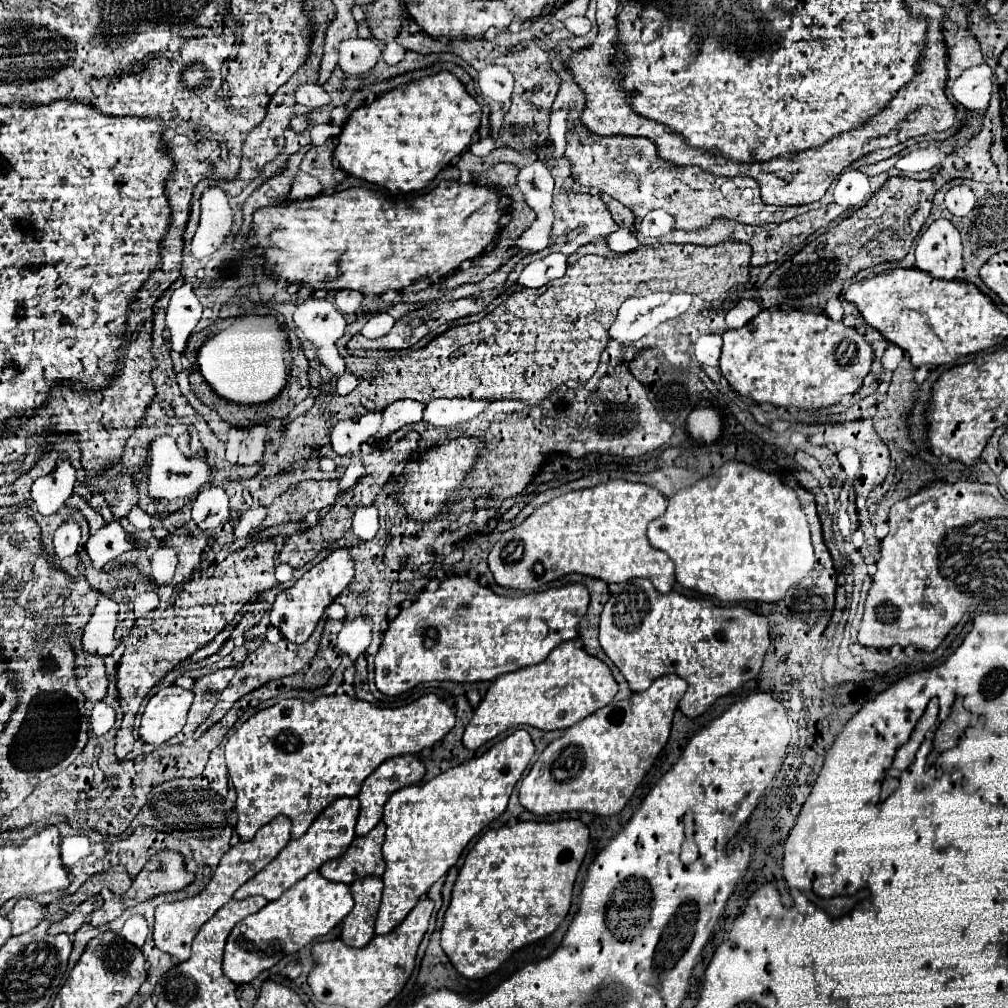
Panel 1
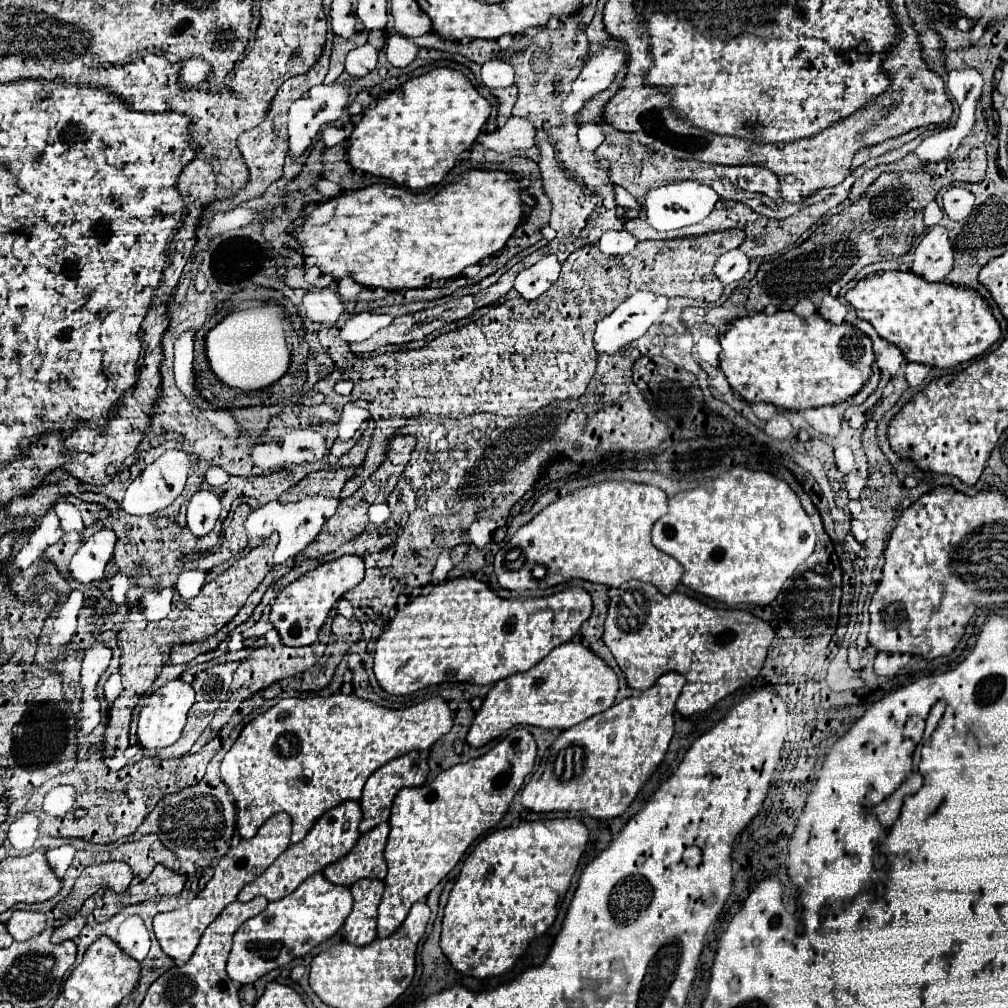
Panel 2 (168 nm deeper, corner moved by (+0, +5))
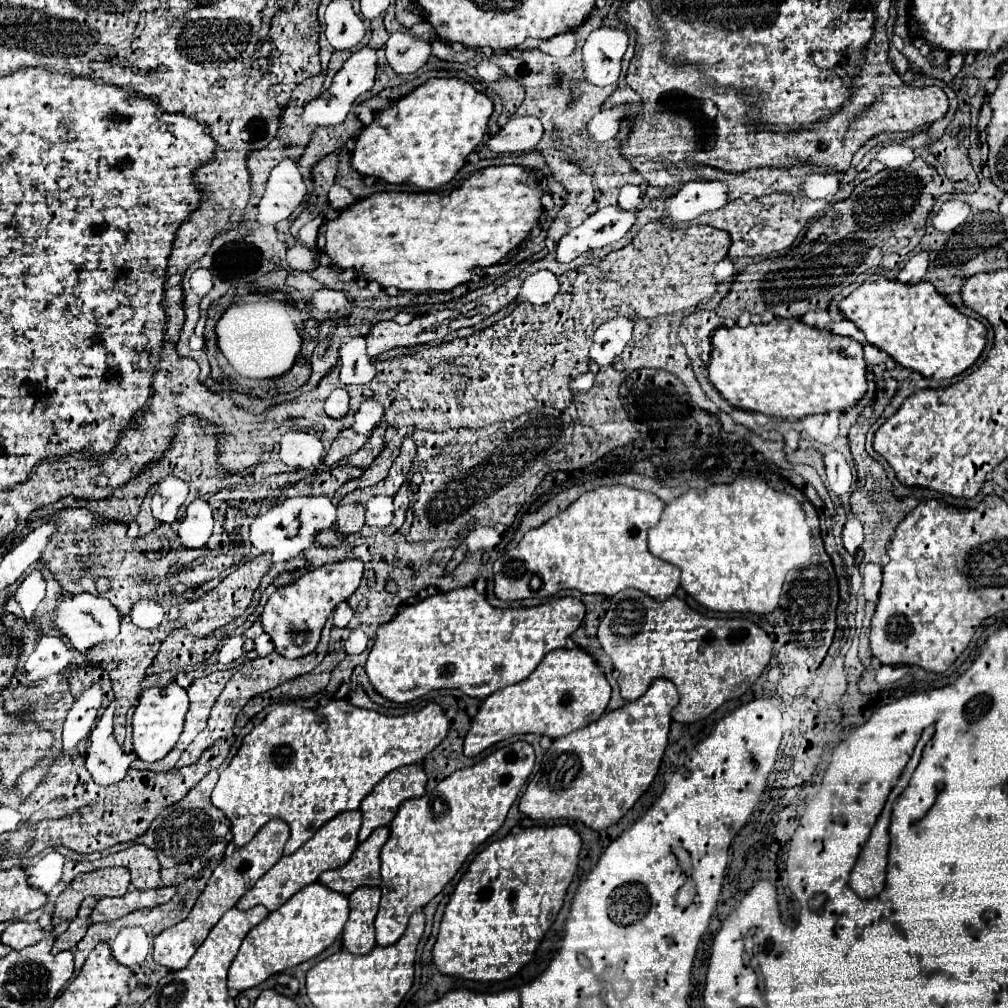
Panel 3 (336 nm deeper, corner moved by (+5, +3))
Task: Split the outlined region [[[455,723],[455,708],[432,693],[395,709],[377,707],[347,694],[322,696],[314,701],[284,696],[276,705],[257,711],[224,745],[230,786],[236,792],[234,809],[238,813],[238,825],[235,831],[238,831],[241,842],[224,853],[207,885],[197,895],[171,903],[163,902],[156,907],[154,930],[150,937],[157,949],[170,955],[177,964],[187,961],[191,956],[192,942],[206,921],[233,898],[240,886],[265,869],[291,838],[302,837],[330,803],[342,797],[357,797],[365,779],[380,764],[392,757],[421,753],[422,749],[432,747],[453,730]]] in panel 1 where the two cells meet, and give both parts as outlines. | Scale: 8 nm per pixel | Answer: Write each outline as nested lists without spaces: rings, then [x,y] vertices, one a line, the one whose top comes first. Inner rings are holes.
[[[432,693],[424,694],[420,699],[407,705],[398,706],[395,709],[391,707],[377,707],[367,701],[350,697],[347,694],[322,696],[314,699],[314,701],[303,701],[302,699],[291,699],[284,696],[276,705],[267,707],[267,709],[261,708],[255,715],[252,715],[248,721],[237,728],[238,730],[231,735],[224,745],[225,763],[228,769],[230,786],[236,792],[234,809],[238,813],[238,825],[236,825],[235,831],[238,831],[241,842],[251,841],[260,827],[270,823],[274,817],[282,815],[288,817],[291,821],[291,838],[299,839],[308,831],[308,828],[314,823],[318,815],[321,815],[322,811],[325,811],[326,807],[330,806],[330,803],[342,797],[357,797],[365,779],[384,761],[392,759],[392,757],[406,755],[406,753],[421,753],[422,749],[432,747],[436,741],[442,740],[446,734],[449,734],[449,731],[453,730],[455,723],[457,723],[455,708],[448,705],[445,699]]]
[[[277,816],[258,829],[251,841],[240,842],[231,847],[220,858],[215,872],[208,879],[207,885],[197,895],[174,902],[163,902],[156,907],[154,930],[151,934],[157,949],[170,955],[175,963],[180,964],[191,956],[191,945],[206,921],[210,920],[227,901],[233,898],[236,890],[254,878],[259,871],[274,859],[291,840],[291,821],[288,817]]]

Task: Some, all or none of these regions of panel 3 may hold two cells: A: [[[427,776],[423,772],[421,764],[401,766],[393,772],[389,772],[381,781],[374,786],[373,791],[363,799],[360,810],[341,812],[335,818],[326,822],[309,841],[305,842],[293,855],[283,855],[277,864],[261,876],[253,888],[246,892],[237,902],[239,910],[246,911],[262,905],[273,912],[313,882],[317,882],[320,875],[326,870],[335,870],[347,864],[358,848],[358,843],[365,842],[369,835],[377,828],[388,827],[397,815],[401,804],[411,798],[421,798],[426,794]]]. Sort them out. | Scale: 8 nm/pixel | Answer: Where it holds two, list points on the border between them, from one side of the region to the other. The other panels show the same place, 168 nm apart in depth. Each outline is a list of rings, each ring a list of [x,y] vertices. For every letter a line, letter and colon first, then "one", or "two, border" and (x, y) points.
A: two, border (360, 810), (361, 823), (357, 835), (358, 842)

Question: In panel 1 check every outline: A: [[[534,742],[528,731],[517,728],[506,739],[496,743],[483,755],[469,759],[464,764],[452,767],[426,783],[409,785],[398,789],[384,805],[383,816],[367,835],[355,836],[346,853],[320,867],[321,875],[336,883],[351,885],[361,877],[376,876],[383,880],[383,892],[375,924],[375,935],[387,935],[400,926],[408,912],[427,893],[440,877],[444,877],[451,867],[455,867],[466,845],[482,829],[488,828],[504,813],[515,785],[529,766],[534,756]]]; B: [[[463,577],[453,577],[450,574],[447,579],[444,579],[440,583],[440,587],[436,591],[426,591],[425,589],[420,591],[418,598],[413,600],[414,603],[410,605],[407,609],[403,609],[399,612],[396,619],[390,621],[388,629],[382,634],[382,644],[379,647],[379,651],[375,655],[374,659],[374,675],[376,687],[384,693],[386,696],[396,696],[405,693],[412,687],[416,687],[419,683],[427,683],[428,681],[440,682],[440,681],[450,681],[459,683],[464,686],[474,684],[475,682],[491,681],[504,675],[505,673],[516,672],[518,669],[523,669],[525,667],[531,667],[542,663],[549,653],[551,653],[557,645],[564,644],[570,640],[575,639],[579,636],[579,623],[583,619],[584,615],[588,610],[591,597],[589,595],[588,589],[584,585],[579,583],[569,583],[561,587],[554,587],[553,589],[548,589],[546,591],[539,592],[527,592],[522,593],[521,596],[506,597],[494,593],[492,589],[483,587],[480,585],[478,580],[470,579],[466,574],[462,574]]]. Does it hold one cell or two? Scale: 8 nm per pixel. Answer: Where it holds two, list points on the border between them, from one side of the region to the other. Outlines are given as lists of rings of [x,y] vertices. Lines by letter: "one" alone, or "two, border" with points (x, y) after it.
A: two, border (382, 820), (385, 825), (384, 840), (381, 848), (384, 861), (382, 877)
B: one

